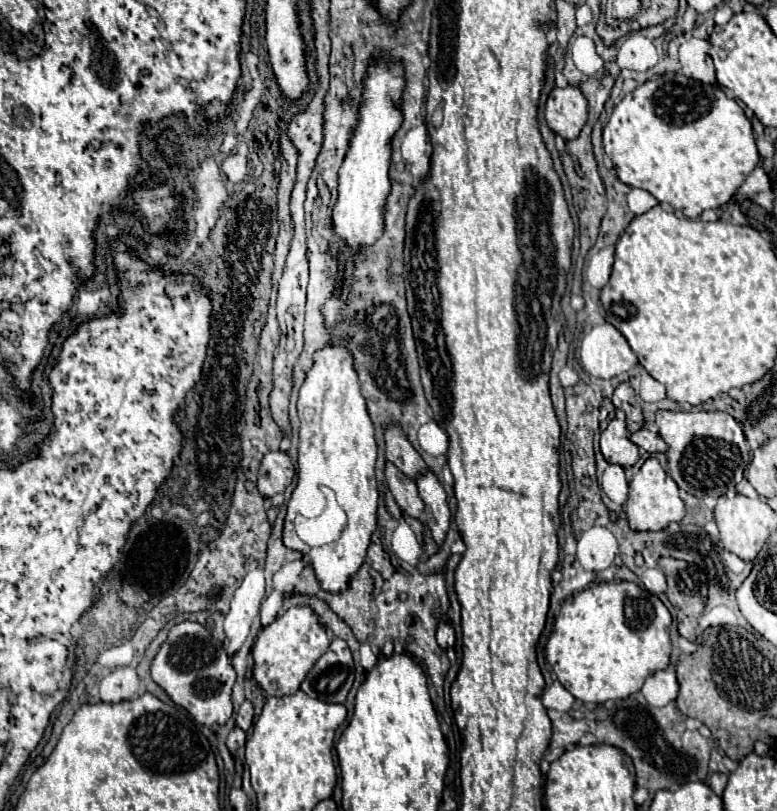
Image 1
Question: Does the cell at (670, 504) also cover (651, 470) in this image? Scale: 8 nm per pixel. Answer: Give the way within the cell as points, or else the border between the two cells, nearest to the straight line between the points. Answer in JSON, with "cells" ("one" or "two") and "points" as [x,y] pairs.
{"cells":"one","points":[[659,488]]}

